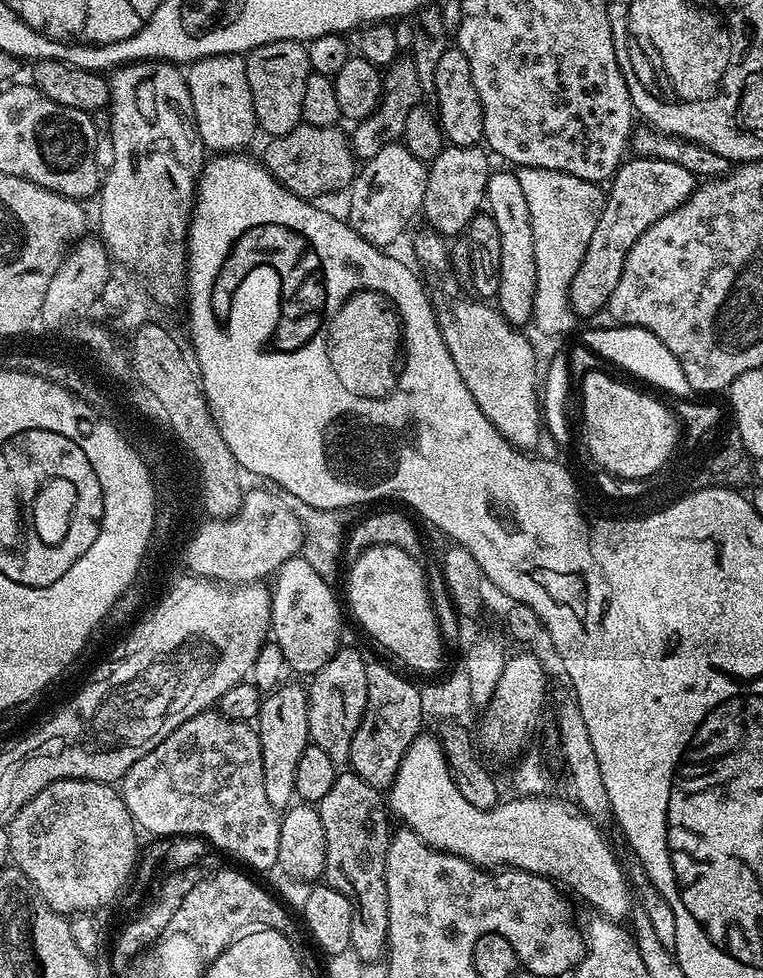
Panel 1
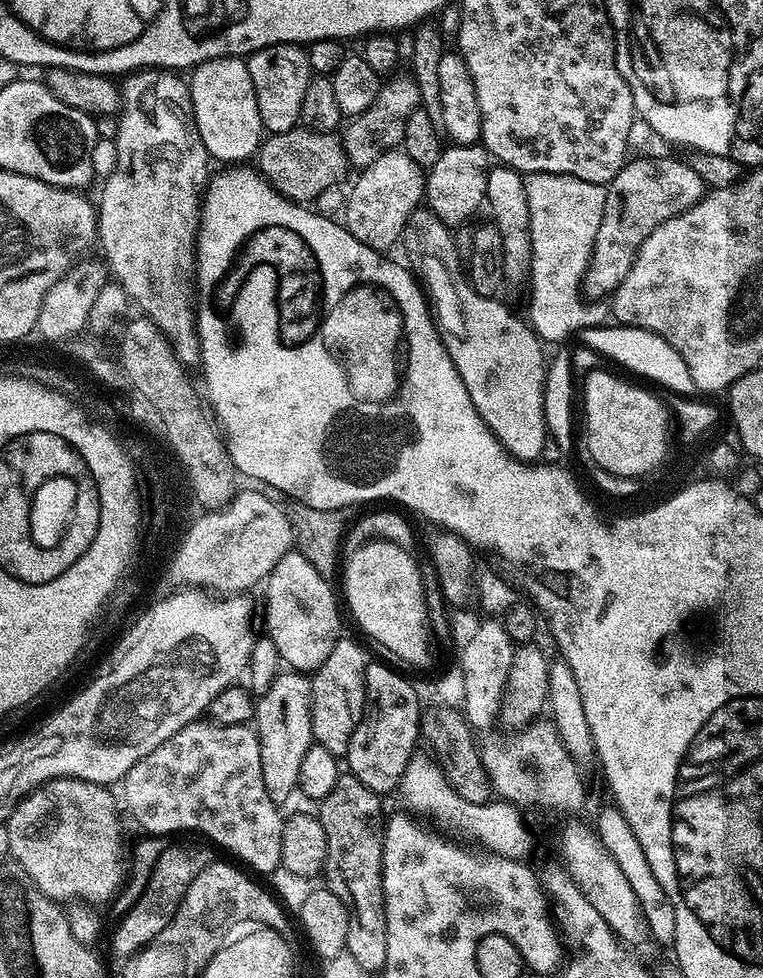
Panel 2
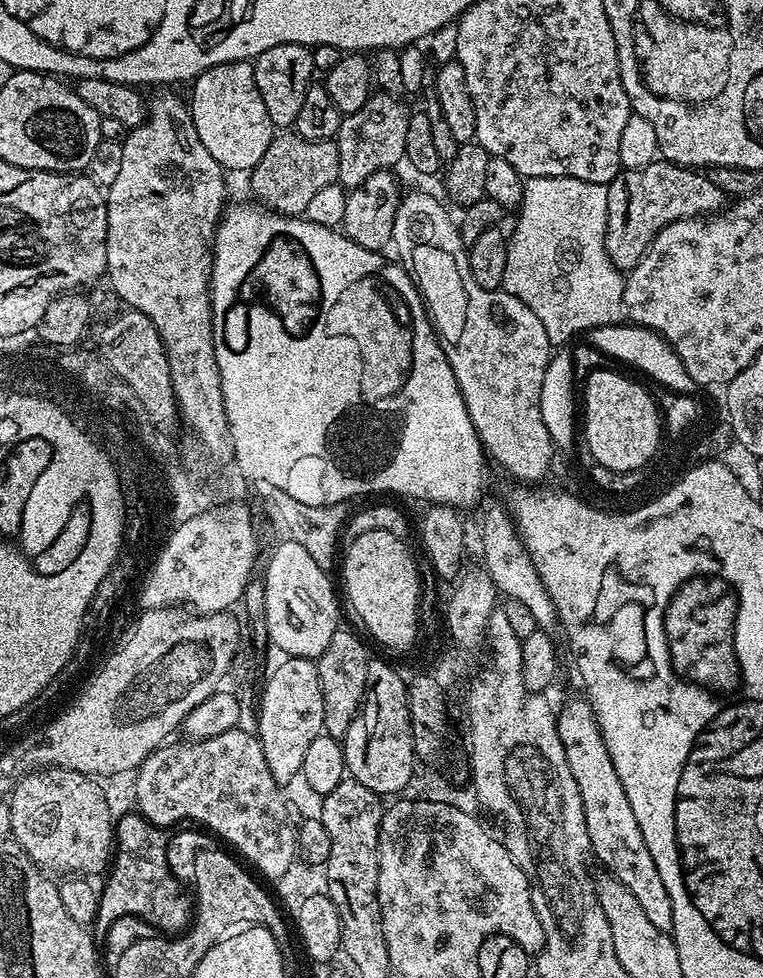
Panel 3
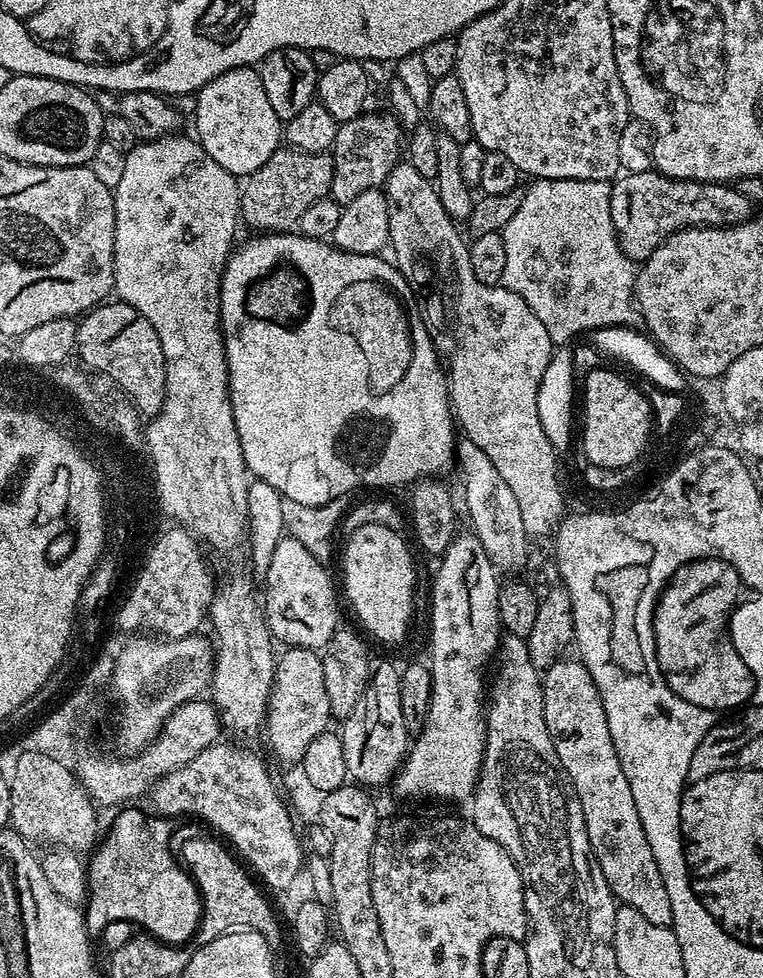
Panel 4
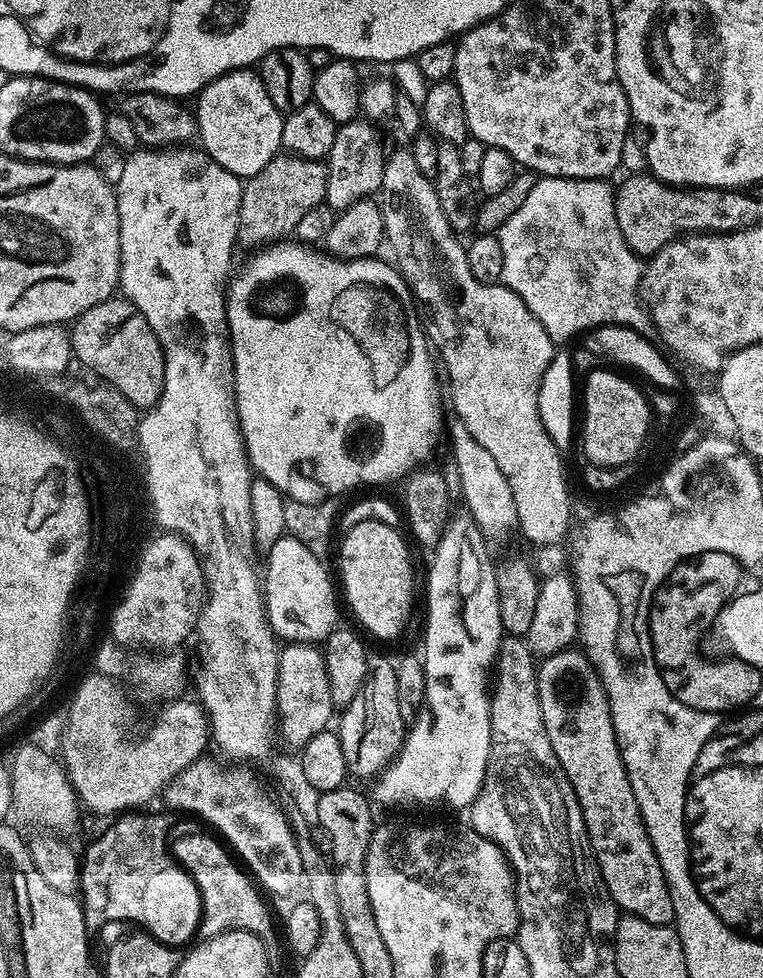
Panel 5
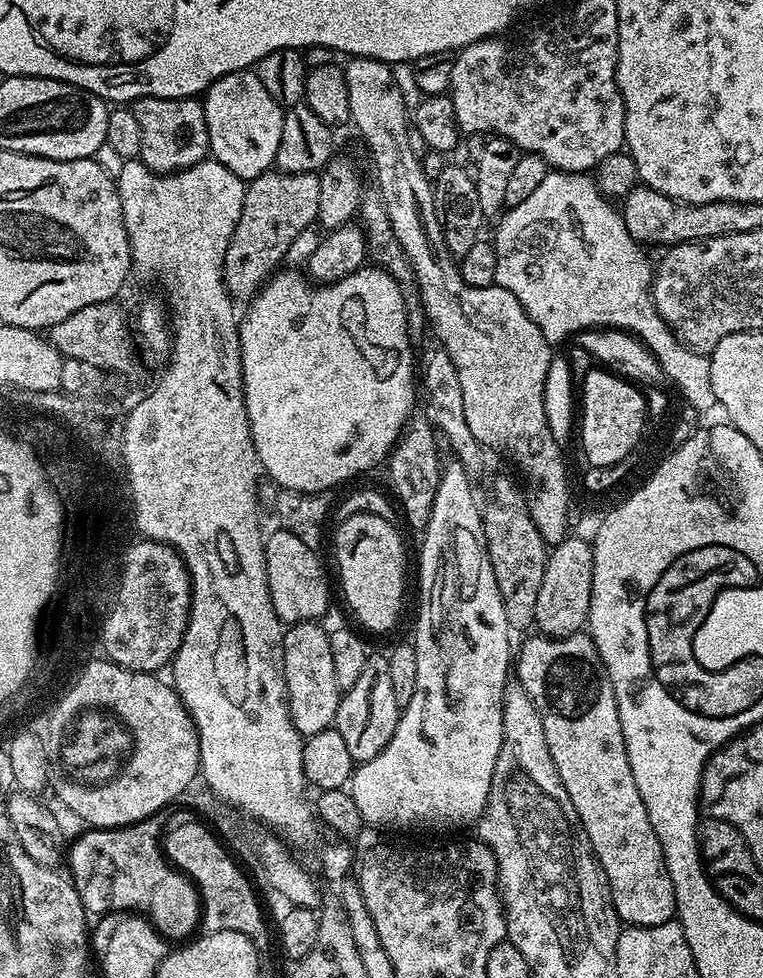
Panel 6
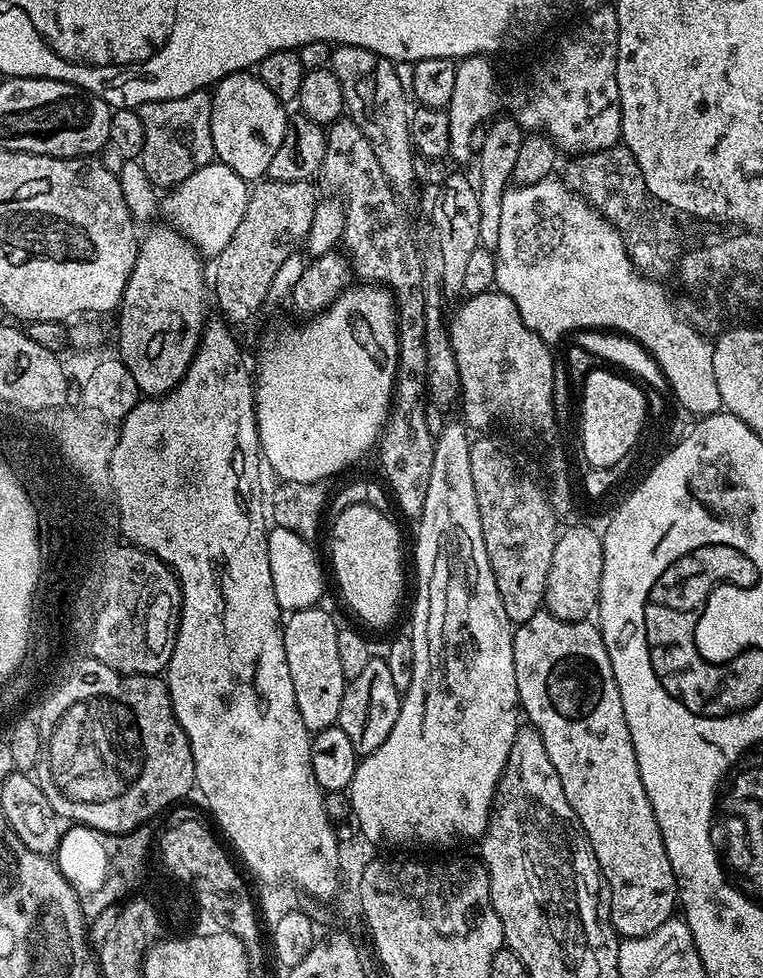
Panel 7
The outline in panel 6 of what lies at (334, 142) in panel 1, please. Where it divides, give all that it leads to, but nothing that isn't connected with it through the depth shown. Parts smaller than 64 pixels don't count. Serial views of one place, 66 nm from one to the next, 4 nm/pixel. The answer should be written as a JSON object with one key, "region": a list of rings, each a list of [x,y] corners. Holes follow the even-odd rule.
{"region":[[[279,170],[255,176],[245,187],[242,214],[238,226],[234,226],[224,259],[224,285],[233,301],[251,301],[269,276],[281,267],[280,259],[291,250],[292,243],[311,224],[317,223],[319,189],[320,178],[315,172],[290,174]]]}

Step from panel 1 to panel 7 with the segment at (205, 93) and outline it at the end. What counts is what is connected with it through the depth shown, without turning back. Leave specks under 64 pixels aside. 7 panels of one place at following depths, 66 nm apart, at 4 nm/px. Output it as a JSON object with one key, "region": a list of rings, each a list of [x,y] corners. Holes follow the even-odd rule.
{"region":[[[251,71],[231,72],[228,76],[222,77],[219,84],[215,85],[212,92],[212,117],[210,118],[210,134],[214,138],[214,156],[217,161],[226,166],[230,166],[230,170],[234,170],[234,174],[238,174],[249,182],[259,181],[261,178],[267,177],[270,161],[274,159],[274,154],[278,151],[278,146],[282,146],[282,138],[286,134],[286,126],[288,125],[289,113],[284,112],[285,105],[274,94],[270,94],[270,90],[266,87],[266,82],[260,80],[259,75],[253,74]]]}

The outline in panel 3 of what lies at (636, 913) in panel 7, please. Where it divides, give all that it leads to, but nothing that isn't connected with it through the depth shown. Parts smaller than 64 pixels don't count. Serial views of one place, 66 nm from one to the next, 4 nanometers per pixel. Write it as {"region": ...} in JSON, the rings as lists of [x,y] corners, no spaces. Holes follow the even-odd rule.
{"region":[[[579,699],[566,701],[564,709],[559,709],[556,729],[564,743],[570,774],[574,774],[574,782],[578,782],[578,794],[582,794],[582,810],[586,818],[591,855],[600,859],[607,875],[622,882],[622,886],[634,894],[642,911],[646,913],[646,919],[657,930],[671,933],[674,906],[670,906],[670,894],[666,894],[662,874],[658,874],[658,866],[654,866],[654,858],[650,858],[650,850],[646,846],[646,838],[642,838],[638,818],[634,818],[630,798],[626,798],[626,790],[622,790],[618,770],[614,770],[614,762],[610,762],[610,750],[606,750],[594,710],[587,699]]]}

